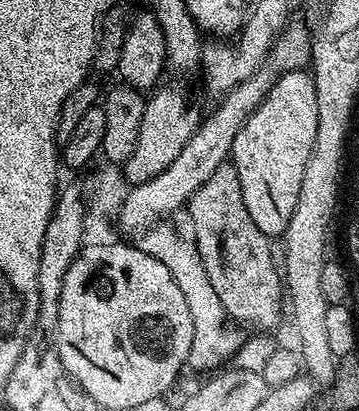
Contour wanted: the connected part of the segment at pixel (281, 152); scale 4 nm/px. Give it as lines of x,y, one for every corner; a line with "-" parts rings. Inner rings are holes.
304,70
279,73
258,110
238,130
230,157
230,163
238,170
238,182
242,182
246,210
250,210
250,218
254,218
254,226
262,234
283,237
290,214
298,206
302,174
306,174
306,162
317,134
318,94
311,75

